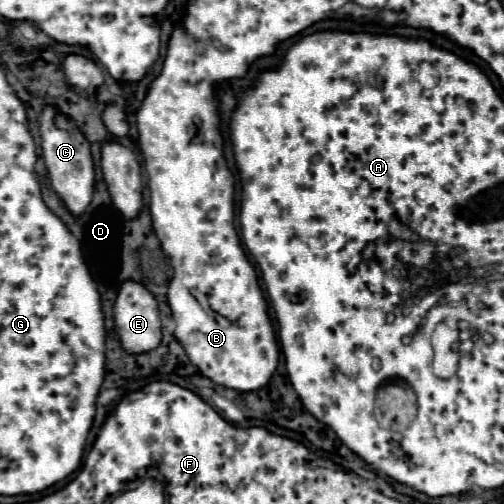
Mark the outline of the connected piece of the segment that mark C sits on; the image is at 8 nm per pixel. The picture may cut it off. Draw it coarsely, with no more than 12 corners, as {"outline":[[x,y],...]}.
{"outline":[[43,106],[41,150],[67,210],[93,196],[91,146],[75,122]]}

